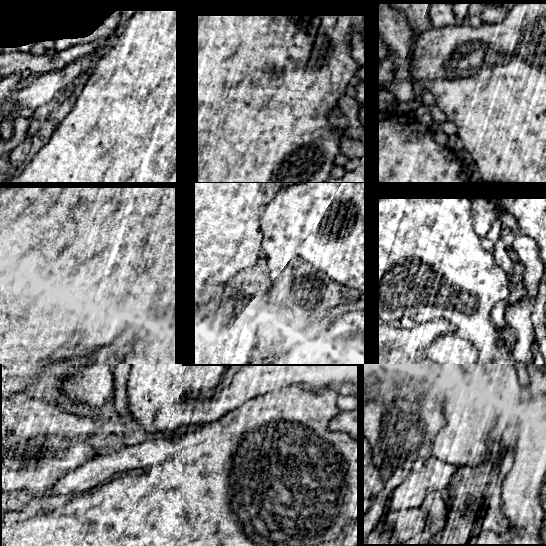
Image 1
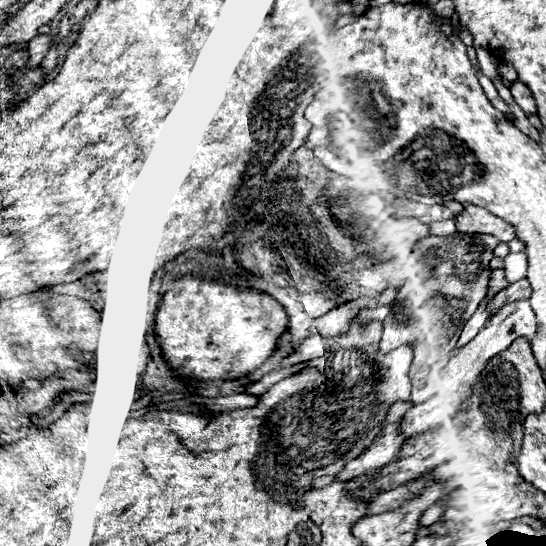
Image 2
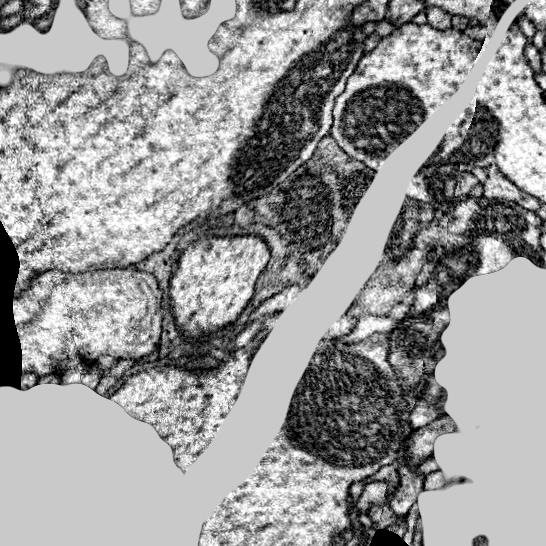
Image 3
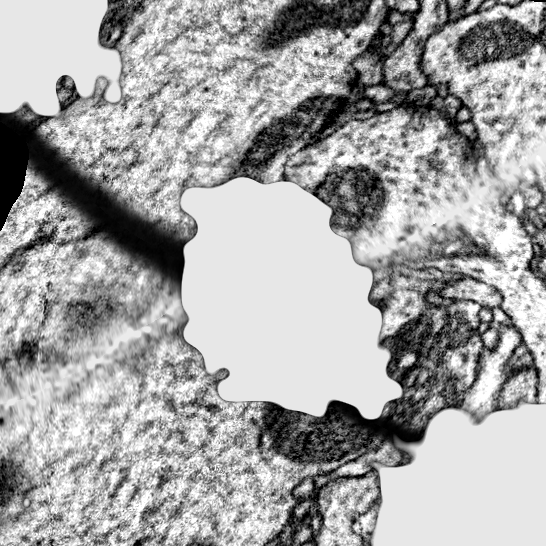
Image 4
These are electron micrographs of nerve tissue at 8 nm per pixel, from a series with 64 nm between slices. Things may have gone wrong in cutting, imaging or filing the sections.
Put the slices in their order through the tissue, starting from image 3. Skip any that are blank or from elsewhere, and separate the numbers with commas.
3, 2, 4, 1

